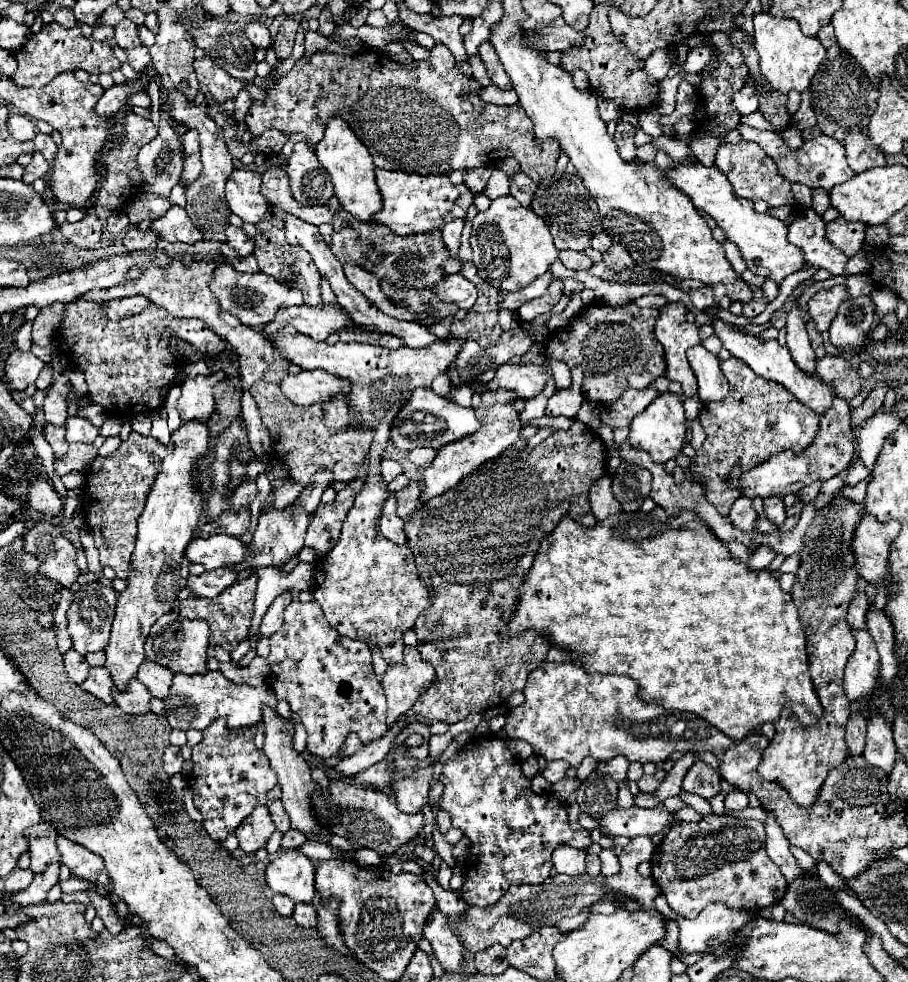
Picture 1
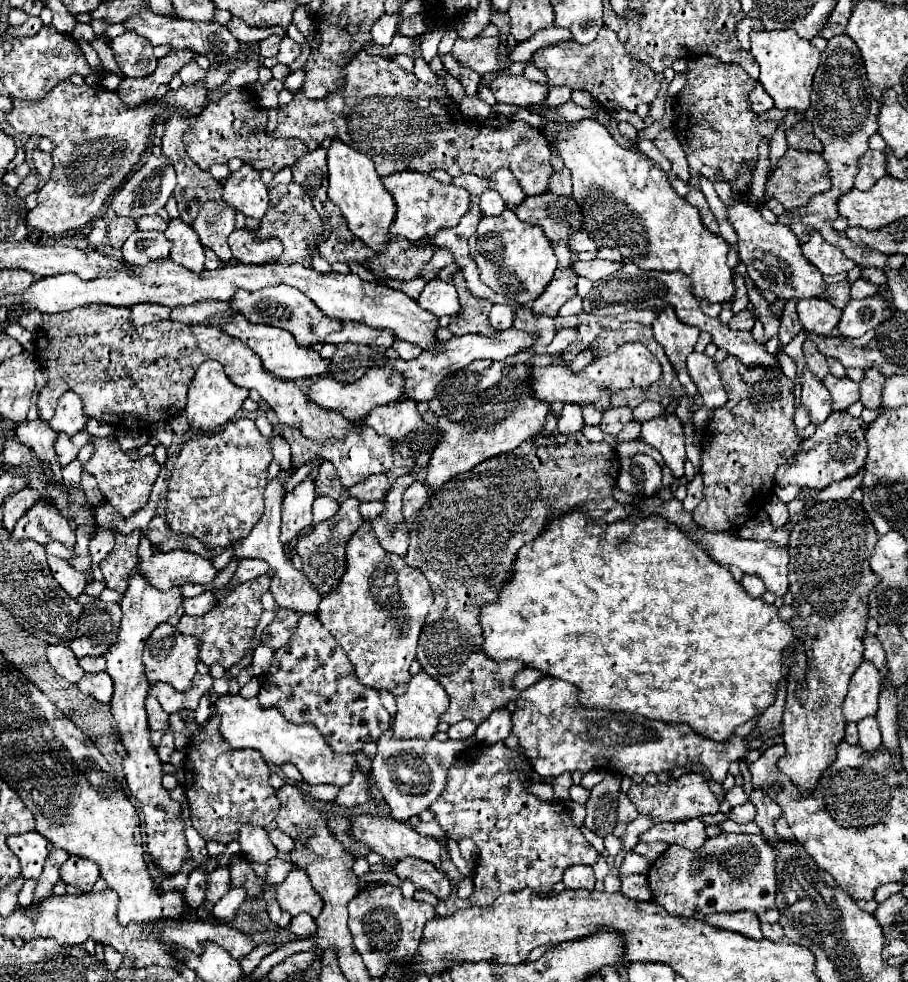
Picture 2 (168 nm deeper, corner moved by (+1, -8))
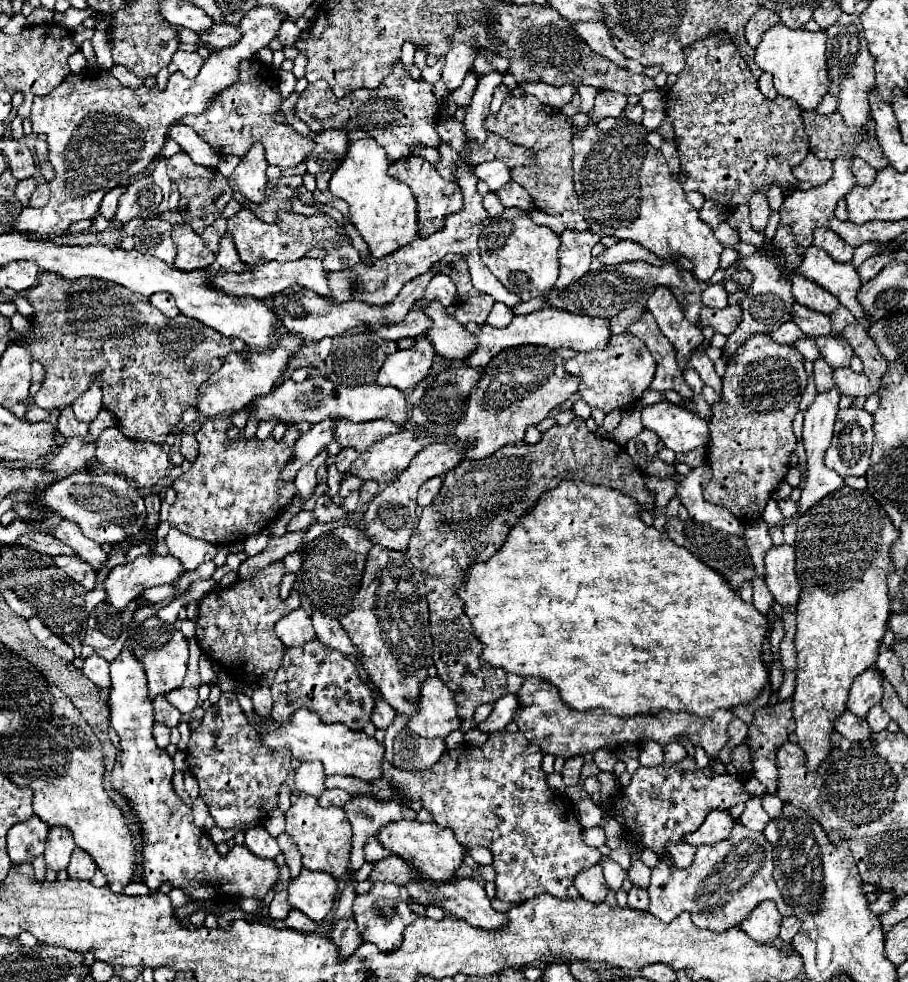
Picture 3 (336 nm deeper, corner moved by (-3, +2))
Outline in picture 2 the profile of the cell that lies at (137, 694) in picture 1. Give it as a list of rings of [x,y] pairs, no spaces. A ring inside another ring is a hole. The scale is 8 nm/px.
[[[148,695],[146,699],[146,711],[148,711],[148,723],[152,731],[166,731],[168,729],[168,713],[160,707],[158,699]]]

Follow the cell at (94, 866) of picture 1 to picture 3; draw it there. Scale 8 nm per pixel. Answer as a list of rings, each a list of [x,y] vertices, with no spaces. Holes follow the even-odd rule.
[[[76,847],[66,871],[68,871],[70,879],[92,879],[94,871],[96,871],[96,863],[88,853],[84,853],[82,849]]]

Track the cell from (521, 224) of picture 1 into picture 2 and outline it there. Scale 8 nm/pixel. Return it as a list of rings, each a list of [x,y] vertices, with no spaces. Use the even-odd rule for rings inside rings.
[[[510,209],[500,217],[482,217],[476,233],[470,237],[470,253],[480,269],[482,283],[522,305],[530,305],[546,289],[558,265],[544,231],[520,221]]]

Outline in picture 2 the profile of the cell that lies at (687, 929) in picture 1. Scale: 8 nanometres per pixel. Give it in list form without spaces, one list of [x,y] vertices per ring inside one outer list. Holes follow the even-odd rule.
[[[738,911],[738,913],[714,913],[708,915],[704,919],[706,923],[710,923],[712,927],[720,927],[720,929],[730,929],[736,933],[742,933],[748,939],[762,939],[762,931],[760,931],[760,921],[756,917],[756,913],[752,911]]]

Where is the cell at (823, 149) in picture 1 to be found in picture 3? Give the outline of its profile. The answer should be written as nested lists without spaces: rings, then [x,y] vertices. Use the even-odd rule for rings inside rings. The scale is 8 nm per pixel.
[[[808,153],[806,159],[792,169],[792,173],[798,181],[796,189],[812,189],[832,177],[832,163],[828,159],[818,159],[816,155]]]

